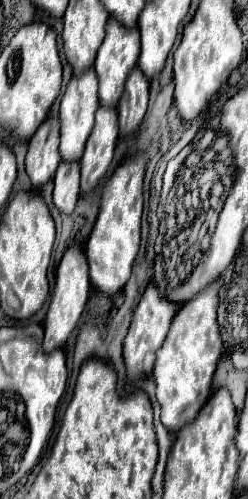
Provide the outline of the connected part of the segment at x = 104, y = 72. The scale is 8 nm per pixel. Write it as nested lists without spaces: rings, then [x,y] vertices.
[[[115,19],[107,21],[105,39],[93,63],[99,77],[99,101],[107,107],[117,107],[119,95],[127,79],[127,71],[137,65],[139,29],[125,29]]]

